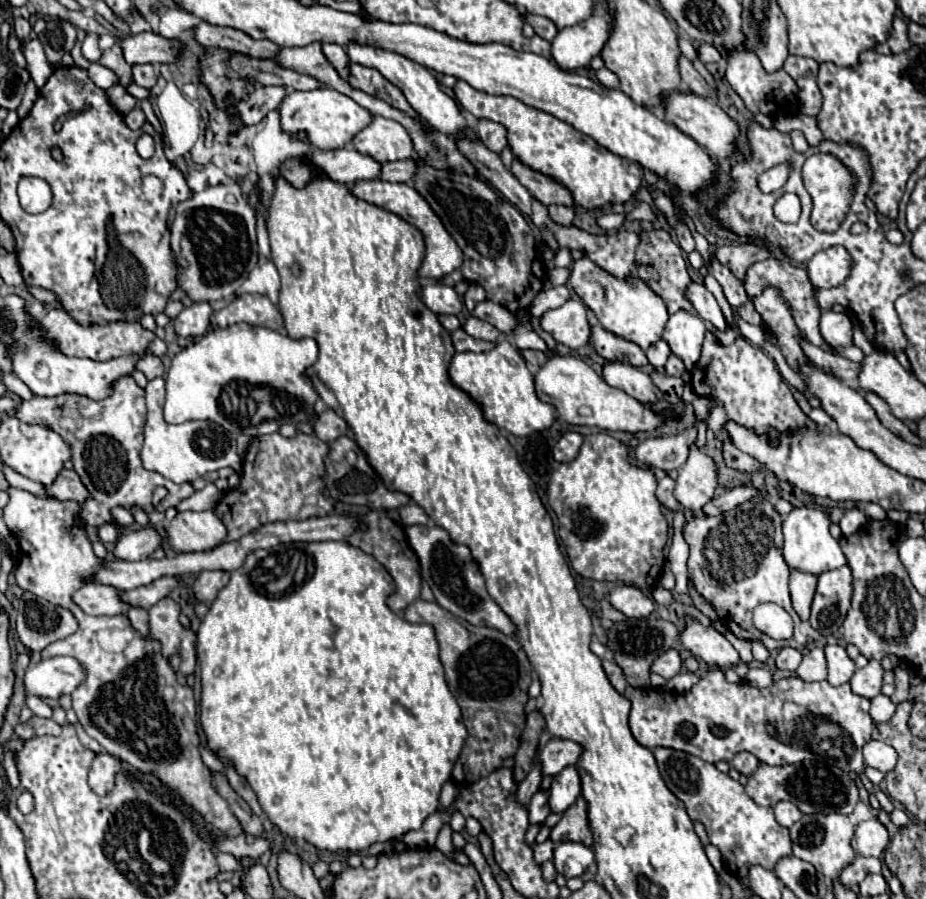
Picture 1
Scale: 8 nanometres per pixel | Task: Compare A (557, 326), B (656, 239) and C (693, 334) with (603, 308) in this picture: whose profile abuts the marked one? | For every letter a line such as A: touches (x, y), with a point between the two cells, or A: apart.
A: touches (583, 302)
B: touches (653, 291)
C: touches (665, 325)

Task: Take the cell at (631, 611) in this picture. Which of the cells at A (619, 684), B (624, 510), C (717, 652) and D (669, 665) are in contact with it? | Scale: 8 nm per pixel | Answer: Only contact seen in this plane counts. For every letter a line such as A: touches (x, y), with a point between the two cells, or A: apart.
A: apart
B: touches (632, 585)
C: apart
D: apart

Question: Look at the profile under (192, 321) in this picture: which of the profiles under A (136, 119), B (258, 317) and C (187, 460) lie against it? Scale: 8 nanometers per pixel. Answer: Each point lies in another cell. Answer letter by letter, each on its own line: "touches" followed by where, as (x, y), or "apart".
A: apart
B: touches (210, 319)
C: apart

